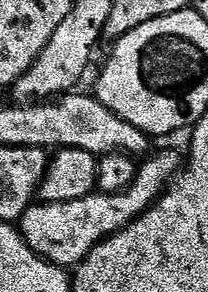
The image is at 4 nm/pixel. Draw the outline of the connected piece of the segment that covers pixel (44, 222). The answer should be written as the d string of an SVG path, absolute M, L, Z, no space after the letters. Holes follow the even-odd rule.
M172 149L155 151L149 158L138 164L138 173L122 192L100 192L91 196L76 198L76 202L35 202L22 216L20 231L28 246L41 260L48 261L58 268L73 270L82 259L100 242L114 236L132 221L143 216L158 197L170 187L172 181L184 167L184 156ZM155 155L155 156L154 156ZM154 156L154 157L153 157ZM151 159L151 160L150 160Z

